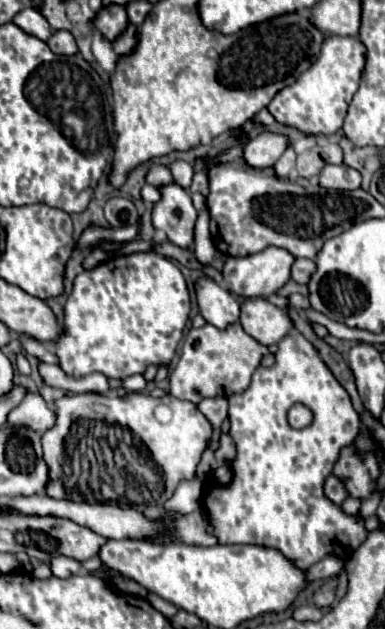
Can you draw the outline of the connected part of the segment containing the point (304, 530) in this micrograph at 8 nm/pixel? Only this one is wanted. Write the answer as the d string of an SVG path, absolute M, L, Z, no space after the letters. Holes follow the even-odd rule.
M296 330L278 342L276 362L270 368L256 368L250 386L228 398L230 402L230 436L236 444L236 456L230 462L230 484L212 482L204 490L202 506L208 514L208 522L214 528L214 536L220 544L262 544L280 550L292 558L300 568L310 568L326 556L338 556L346 560L368 538L364 518L346 514L340 504L334 504L324 496L324 480L332 474L340 450L350 446L360 428L360 416L352 408L346 390L338 384L326 364L320 360L314 346ZM296 404L304 404L312 410L314 420L310 426L296 430L288 424L286 414Z

